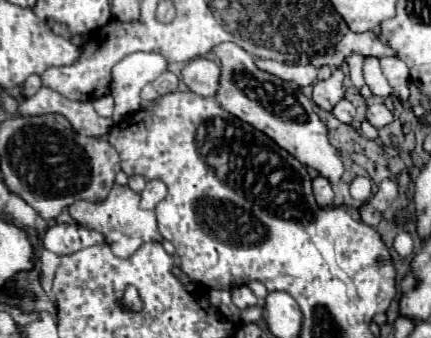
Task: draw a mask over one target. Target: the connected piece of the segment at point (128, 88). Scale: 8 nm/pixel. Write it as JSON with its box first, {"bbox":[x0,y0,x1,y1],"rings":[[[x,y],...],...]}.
{"bbox":[111,52,167,122],"rings":[[[135,52],[123,58],[113,68],[111,96],[115,98],[113,120],[121,122],[125,116],[141,108],[139,92],[145,84],[155,80],[161,72],[167,70],[167,60],[153,52]]]}

